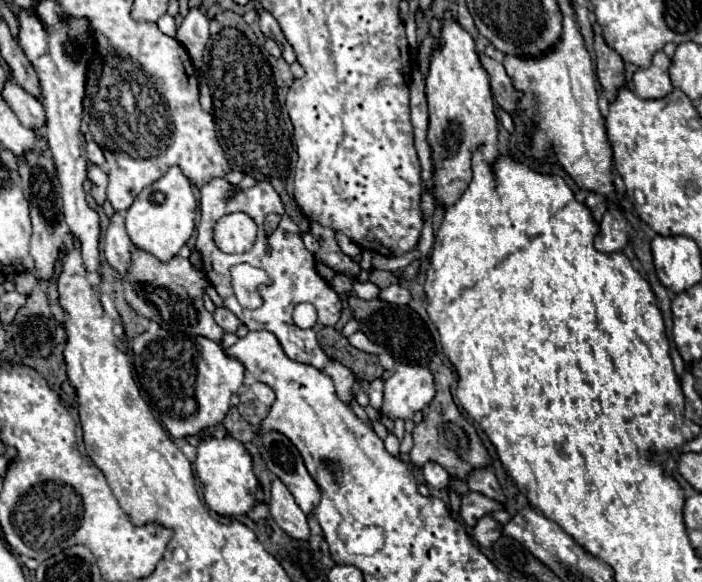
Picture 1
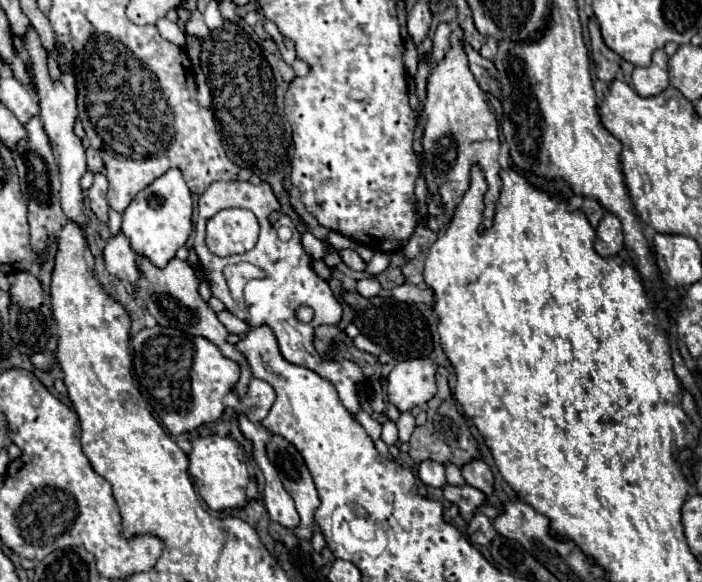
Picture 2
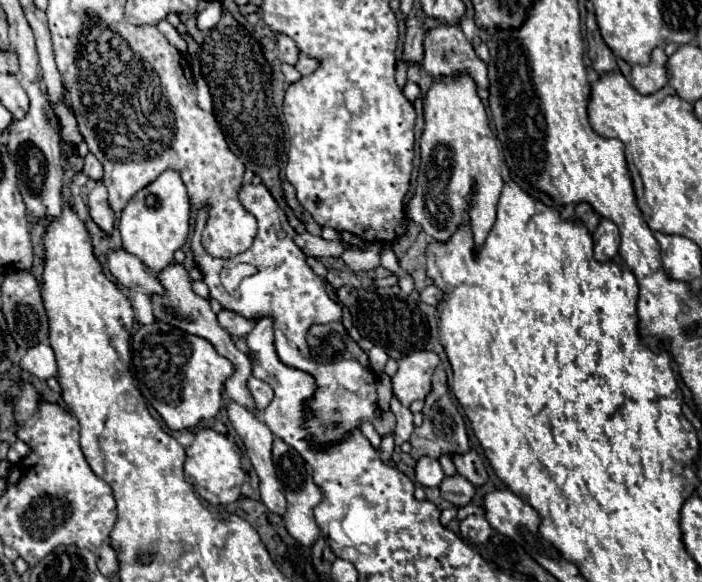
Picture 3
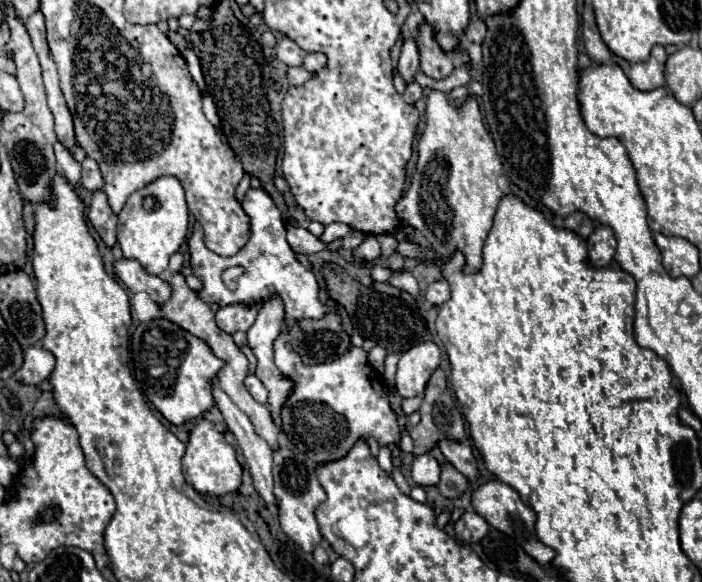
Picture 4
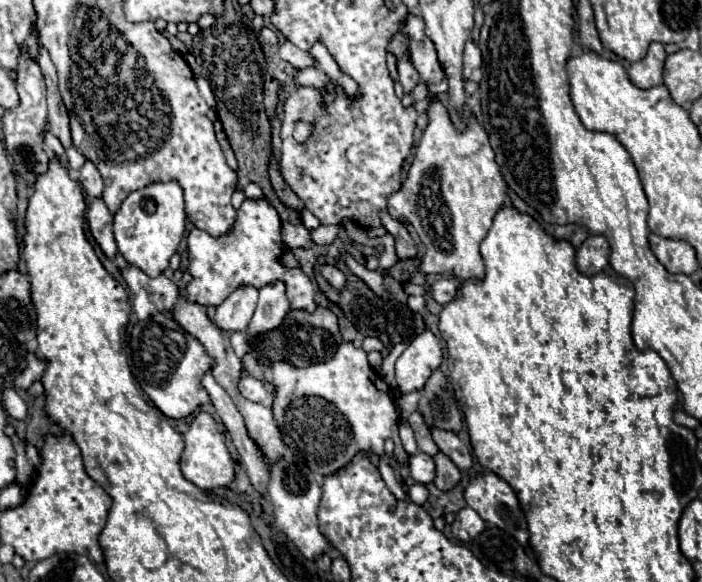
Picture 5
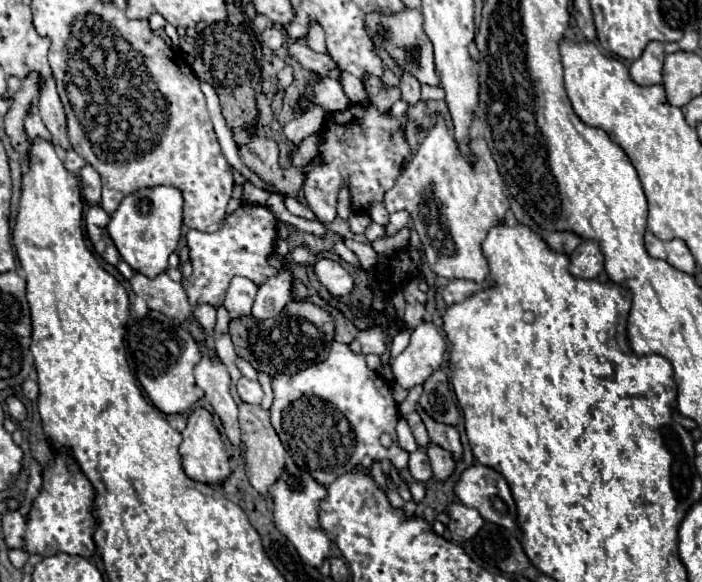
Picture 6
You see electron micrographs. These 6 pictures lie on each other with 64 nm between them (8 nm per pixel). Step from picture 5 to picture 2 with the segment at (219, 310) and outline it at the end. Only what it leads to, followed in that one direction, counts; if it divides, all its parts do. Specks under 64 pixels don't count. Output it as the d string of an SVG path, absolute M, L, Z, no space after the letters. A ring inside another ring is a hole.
M222 310L220 314L218 314L218 320L226 326L226 330L228 332L232 332L232 334L244 334L244 332L250 332L252 328L244 322L244 320L240 320L240 318L236 318L232 312L228 312L228 310Z

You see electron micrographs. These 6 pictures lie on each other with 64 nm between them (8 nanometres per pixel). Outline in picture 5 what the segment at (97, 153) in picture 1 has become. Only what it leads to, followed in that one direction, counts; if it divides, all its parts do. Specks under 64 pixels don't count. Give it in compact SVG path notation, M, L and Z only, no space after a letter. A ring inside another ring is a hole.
M86 162L80 168L80 178L78 180L80 180L80 184L82 184L82 188L88 196L92 196L92 198L102 196L102 176L92 162Z

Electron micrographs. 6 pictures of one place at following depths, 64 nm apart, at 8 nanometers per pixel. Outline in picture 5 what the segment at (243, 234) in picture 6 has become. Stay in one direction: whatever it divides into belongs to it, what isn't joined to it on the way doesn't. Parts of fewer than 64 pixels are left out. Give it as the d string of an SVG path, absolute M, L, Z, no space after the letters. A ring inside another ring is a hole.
M244 200L238 208L236 224L230 234L208 236L208 232L190 230L188 272L194 278L190 284L184 286L184 296L188 296L188 302L218 306L224 302L224 296L228 296L228 292L232 292L232 288L238 288L240 284L252 284L260 290L272 280L284 280L292 308L314 312L318 305L314 302L314 286L308 276L298 268L284 268L280 264L284 244L280 236L280 224L280 216L268 200Z

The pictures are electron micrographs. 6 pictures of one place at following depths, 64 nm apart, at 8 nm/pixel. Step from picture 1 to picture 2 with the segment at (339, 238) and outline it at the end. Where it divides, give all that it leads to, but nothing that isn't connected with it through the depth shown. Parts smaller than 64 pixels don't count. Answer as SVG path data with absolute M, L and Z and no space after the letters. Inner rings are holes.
M342 250L340 256L342 256L344 264L346 264L350 270L356 270L356 272L366 270L366 262L364 262L364 260L354 252L354 250Z

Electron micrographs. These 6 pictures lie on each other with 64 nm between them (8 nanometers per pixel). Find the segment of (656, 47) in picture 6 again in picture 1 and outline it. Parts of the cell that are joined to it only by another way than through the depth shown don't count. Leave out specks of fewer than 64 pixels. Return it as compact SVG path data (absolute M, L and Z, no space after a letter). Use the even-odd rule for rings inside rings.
M656 52L652 58L652 66L644 70L636 70L634 74L634 92L640 98L660 98L672 92L672 82L668 76L670 58L664 52Z

